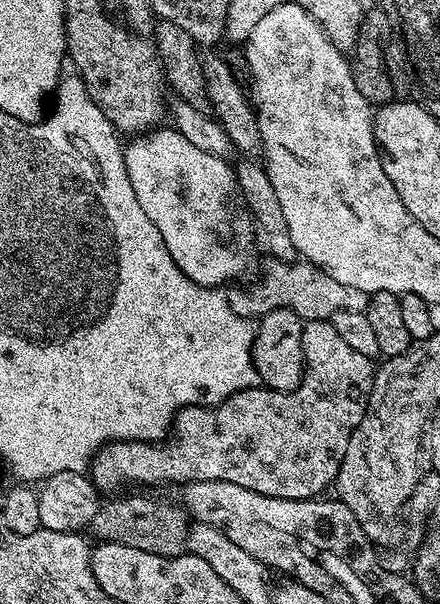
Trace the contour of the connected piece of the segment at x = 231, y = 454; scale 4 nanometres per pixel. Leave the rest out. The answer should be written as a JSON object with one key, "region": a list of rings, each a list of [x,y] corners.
{"region":[[[330,320],[308,321],[303,326],[301,335],[303,343],[303,381],[291,393],[278,393],[275,389],[266,387],[256,387],[253,389],[242,389],[240,393],[229,395],[219,405],[186,405],[184,409],[175,414],[174,422],[169,430],[169,439],[162,443],[152,443],[150,441],[109,441],[102,445],[89,466],[89,476],[91,482],[99,490],[100,494],[111,495],[122,485],[133,484],[136,481],[139,485],[167,485],[172,481],[175,487],[184,485],[186,481],[208,481],[209,479],[221,479],[225,483],[237,483],[237,487],[249,487],[249,491],[257,491],[261,495],[269,495],[277,499],[293,499],[294,501],[309,501],[318,498],[328,488],[334,486],[335,477],[341,467],[341,459],[345,459],[345,447],[349,447],[349,439],[353,431],[361,423],[361,419],[367,410],[367,404],[371,402],[371,388],[375,382],[376,362],[372,358],[361,355],[354,347],[349,347],[341,335],[337,335],[337,327],[333,327]]]}

